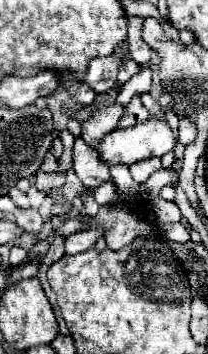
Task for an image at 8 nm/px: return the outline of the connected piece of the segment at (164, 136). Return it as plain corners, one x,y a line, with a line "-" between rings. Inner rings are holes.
147,120
141,124
135,124
131,128
117,128
111,134
107,134
99,146
97,156
105,166
123,164
131,166
135,162
147,160
147,158
161,158
165,152
175,148
175,136
167,122
163,120

